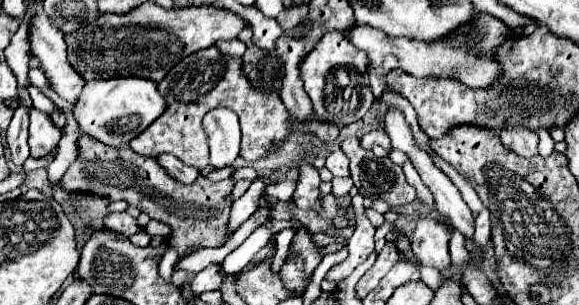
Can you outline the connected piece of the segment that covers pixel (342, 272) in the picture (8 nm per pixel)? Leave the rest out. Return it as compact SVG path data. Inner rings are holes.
M355 195L353 201L351 201L351 207L353 207L353 213L355 213L355 231L353 231L353 237L347 245L349 249L349 257L335 265L329 273L327 273L327 279L329 281L335 281L335 283L341 283L341 279L345 279L359 263L363 263L369 253L373 251L373 243L375 243L375 227L369 223L367 215L365 215L365 205L363 205L363 197L361 195Z

